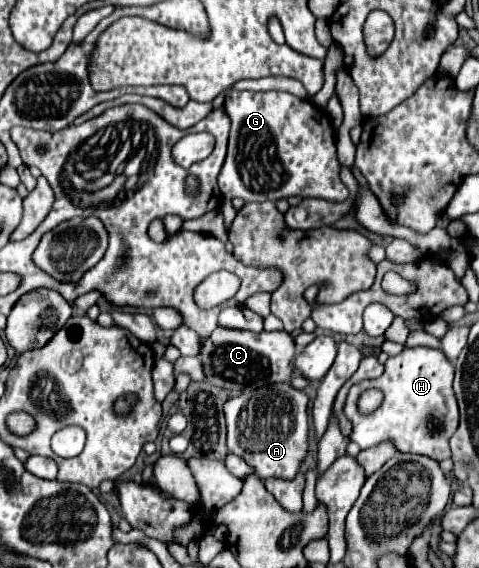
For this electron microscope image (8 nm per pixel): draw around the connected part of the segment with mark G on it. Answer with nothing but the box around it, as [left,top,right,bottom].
[218,91,348,203]

